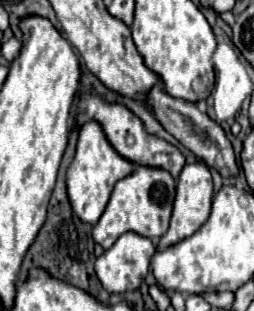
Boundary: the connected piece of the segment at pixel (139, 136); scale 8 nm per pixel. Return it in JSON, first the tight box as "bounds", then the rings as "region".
{"bounds":[72,86,186,178],"region":[[[80,86],[78,94],[76,94],[74,108],[72,108],[72,120],[74,120],[76,124],[84,124],[84,122],[88,122],[88,120],[96,120],[96,122],[102,126],[102,130],[104,130],[108,142],[112,144],[112,148],[114,148],[122,158],[130,160],[130,162],[136,164],[136,166],[164,168],[164,170],[170,172],[174,178],[178,178],[178,176],[180,176],[180,170],[182,170],[184,164],[186,164],[184,154],[182,154],[174,144],[170,144],[170,142],[166,142],[166,140],[162,140],[162,138],[158,138],[158,136],[148,134],[146,128],[144,128],[144,124],[142,124],[142,120],[140,120],[132,110],[128,110],[128,108],[122,106],[122,104],[110,104],[110,102],[106,102],[102,96],[94,94],[92,88]]]}

